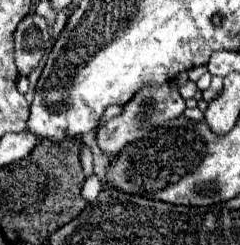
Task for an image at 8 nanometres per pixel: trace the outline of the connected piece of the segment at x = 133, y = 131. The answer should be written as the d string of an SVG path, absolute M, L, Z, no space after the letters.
M165 83L161 87L143 87L125 107L123 107L123 115L119 117L113 117L109 119L105 125L101 125L97 129L97 145L101 147L101 151L107 155L107 157L117 157L121 153L121 149L127 145L127 143L133 143L137 139L141 139L149 127L153 125L159 125L167 119L173 119L173 117L179 117L181 113L185 111L185 101L183 97L179 95L177 91L177 85L175 83Z

